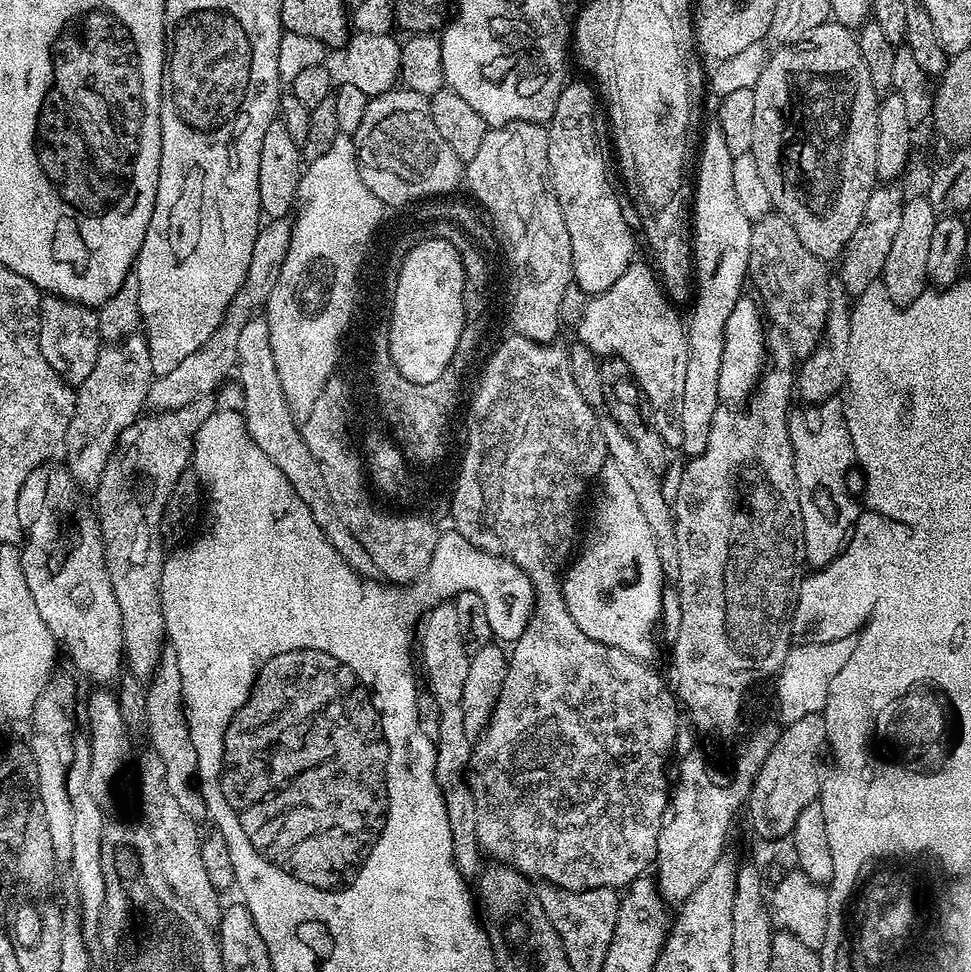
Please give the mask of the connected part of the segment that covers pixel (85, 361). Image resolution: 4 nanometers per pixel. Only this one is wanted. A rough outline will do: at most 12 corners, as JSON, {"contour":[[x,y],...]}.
{"contour":[[61,296],[40,301],[38,346],[69,386],[102,349],[96,312]]}

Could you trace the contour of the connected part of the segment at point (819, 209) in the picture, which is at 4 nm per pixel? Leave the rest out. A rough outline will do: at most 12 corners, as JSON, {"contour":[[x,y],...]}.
{"contour":[[856,32],[773,51],[750,149],[772,207],[831,262],[878,187]]}

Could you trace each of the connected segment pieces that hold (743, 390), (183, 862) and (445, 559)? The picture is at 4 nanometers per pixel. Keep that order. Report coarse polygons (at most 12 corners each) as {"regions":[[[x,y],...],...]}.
{"regions":[[[742,294],[726,318],[718,398],[740,406],[766,367],[762,308]],[[139,753],[143,827],[166,886],[219,925],[221,893],[202,862],[202,832],[166,786],[166,766]],[[461,532],[436,542],[437,601],[476,592],[497,641],[528,628],[536,596],[514,562]]]}

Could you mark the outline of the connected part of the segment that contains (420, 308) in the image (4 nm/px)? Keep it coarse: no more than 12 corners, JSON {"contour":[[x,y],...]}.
{"contour":[[446,240],[400,263],[389,322],[402,378],[442,378],[466,331]]}

